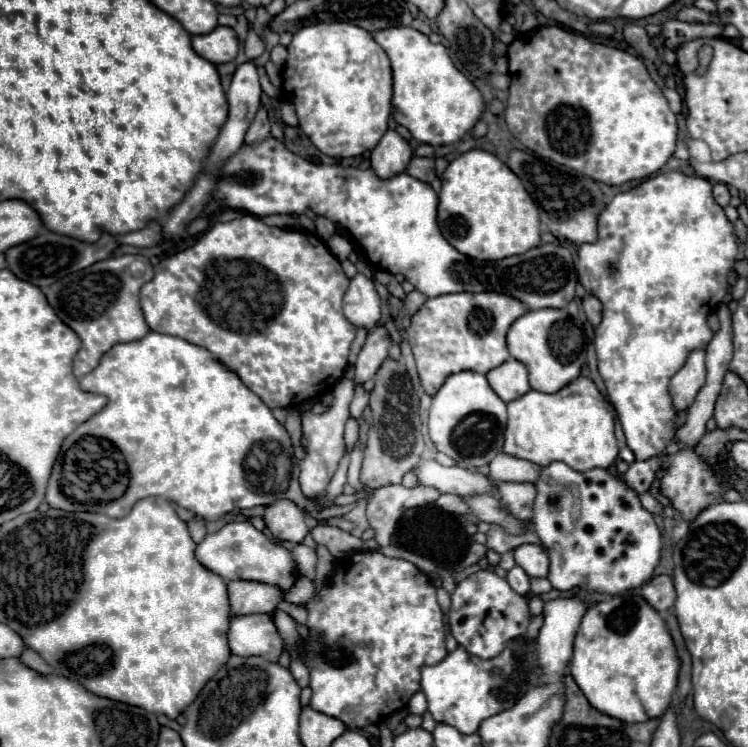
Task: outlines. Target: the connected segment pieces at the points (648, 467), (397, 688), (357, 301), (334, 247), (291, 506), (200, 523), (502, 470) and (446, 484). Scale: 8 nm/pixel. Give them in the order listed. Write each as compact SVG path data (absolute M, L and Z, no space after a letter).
M654 456L654 458L648 458L648 460L636 460L634 464L630 464L628 472L624 474L624 480L638 494L644 494L652 486L660 466L662 466L662 456Z
M358 550L336 560L330 586L322 590L306 576L298 576L284 600L304 604L308 610L308 638L302 642L302 662L310 670L310 708L342 720L352 730L380 724L384 716L404 708L410 696L420 690L420 668L438 664L448 654L432 580L412 562L388 558L380 550Z
M356 274L350 280L348 292L344 296L344 316L356 328L374 328L380 322L382 308L380 296L374 288L374 282L364 274Z
M336 234L334 238L330 238L326 244L328 244L330 252L332 252L338 260L346 260L346 258L348 258L348 254L352 252L352 242L350 242L350 240L346 240L346 238L344 238L344 236L340 236L340 234Z
M276 500L270 504L264 512L264 522L278 540L298 544L308 534L304 512L292 500Z
M194 516L192 520L188 520L188 528L190 528L190 534L192 534L192 540L198 544L204 540L204 534L206 534L206 522L202 516Z
M500 452L490 462L490 478L494 482L536 482L538 474L540 474L538 464L510 456L506 452Z
M420 460L412 472L418 478L418 484L428 486L438 490L440 494L472 494L472 490L476 490L476 494L486 494L490 492L490 480L482 474L474 474L466 468L460 466L452 466L446 468L442 464L438 464L436 460Z

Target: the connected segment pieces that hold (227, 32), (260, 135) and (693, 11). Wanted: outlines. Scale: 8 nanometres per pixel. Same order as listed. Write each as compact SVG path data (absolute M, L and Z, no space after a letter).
M218 26L216 30L202 34L202 36L192 36L192 48L206 58L212 64L224 64L232 62L238 54L238 38L236 32L228 26Z
M260 106L254 122L250 124L248 132L246 132L246 142L258 142L258 140L264 140L266 136L270 134L270 120L268 120L268 114L266 114L266 108Z
M696 6L682 8L682 10L678 12L678 16L676 16L676 18L678 18L678 20L682 20L682 22L702 22L702 24L712 22L712 18L710 18L706 12L702 12L700 8L696 8Z

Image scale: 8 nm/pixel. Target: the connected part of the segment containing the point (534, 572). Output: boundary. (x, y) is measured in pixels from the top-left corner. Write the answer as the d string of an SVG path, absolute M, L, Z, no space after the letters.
M522 544L514 550L514 560L528 576L538 576L538 578L548 576L548 554L542 546Z

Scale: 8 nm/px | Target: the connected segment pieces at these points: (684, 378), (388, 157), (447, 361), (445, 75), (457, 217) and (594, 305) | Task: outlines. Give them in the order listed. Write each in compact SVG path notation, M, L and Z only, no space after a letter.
M694 350L688 356L688 362L672 376L670 386L668 386L672 406L678 414L686 412L688 406L694 402L696 394L704 386L704 378L706 378L704 350Z
M388 130L372 150L370 164L380 178L390 178L394 174L404 172L410 158L412 158L410 144L396 130Z
M460 292L428 298L412 316L412 324L408 328L408 340L424 390L434 394L454 372L472 370L486 374L488 370L504 364L510 358L504 346L504 334L508 332L508 326L512 326L512 322L524 312L526 310L520 306L520 302L496 292Z
M394 26L376 34L378 44L384 48L392 62L394 72L394 116L396 122L406 126L410 134L426 144L454 144L482 118L484 100L478 88L454 66L442 44L432 44L428 36L412 26Z
M484 150L464 152L444 170L442 190L438 194L438 226L442 236L458 252L476 260L502 260L514 254L524 254L540 244L540 216L536 204L524 190L520 178L516 178L500 158Z
M586 296L582 300L582 308L586 312L586 318L592 326L598 326L600 324L600 318L602 318L602 306L600 306L600 300L594 298L594 296Z

